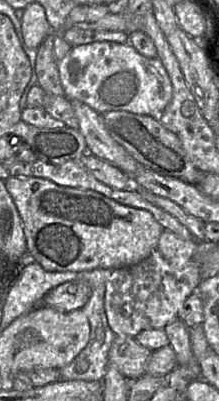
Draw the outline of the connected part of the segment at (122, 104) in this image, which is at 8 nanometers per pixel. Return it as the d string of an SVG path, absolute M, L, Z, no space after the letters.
M103 41L73 47L57 62L64 96L78 100L99 114L110 111L159 117L172 97L172 83L162 62L146 58L129 43Z

